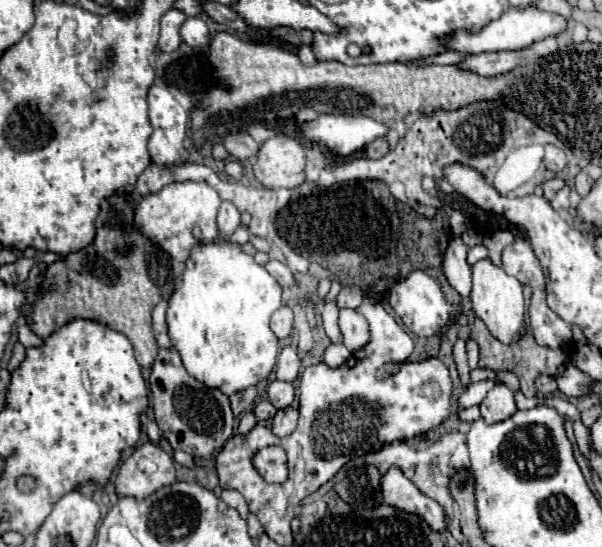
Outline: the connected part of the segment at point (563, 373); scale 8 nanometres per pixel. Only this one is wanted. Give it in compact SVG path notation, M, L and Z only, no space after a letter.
M562 364L556 372L558 390L566 396L586 396L586 374L582 374L576 366Z

